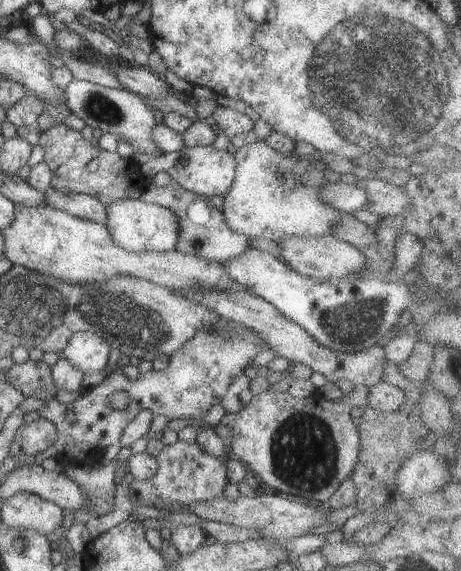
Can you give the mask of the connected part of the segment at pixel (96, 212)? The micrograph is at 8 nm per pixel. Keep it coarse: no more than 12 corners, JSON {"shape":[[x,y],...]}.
{"shape":[[41,193],[50,206],[104,225],[105,208],[96,197],[64,194]]}

